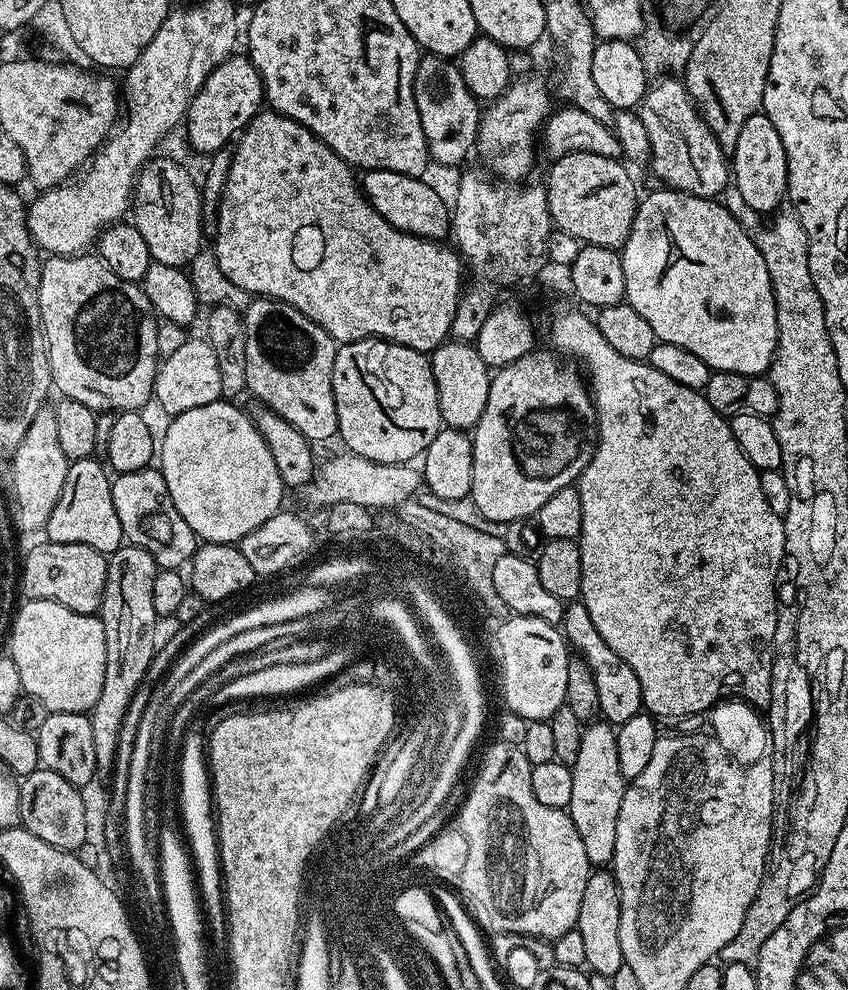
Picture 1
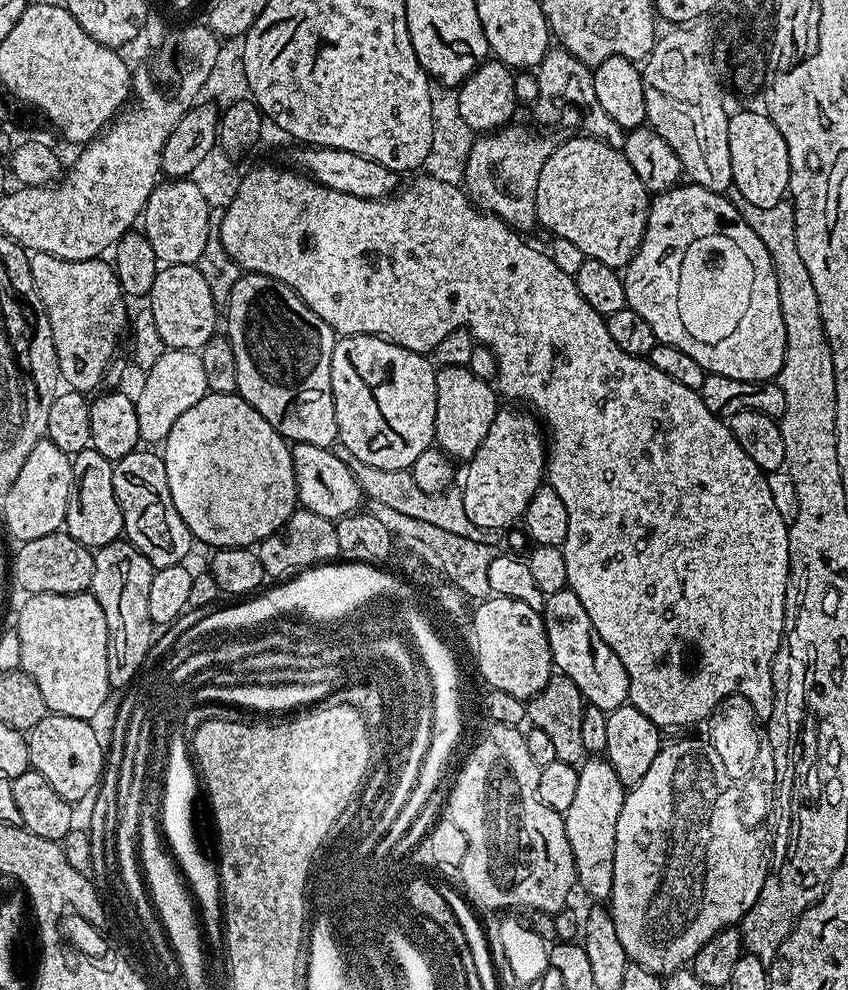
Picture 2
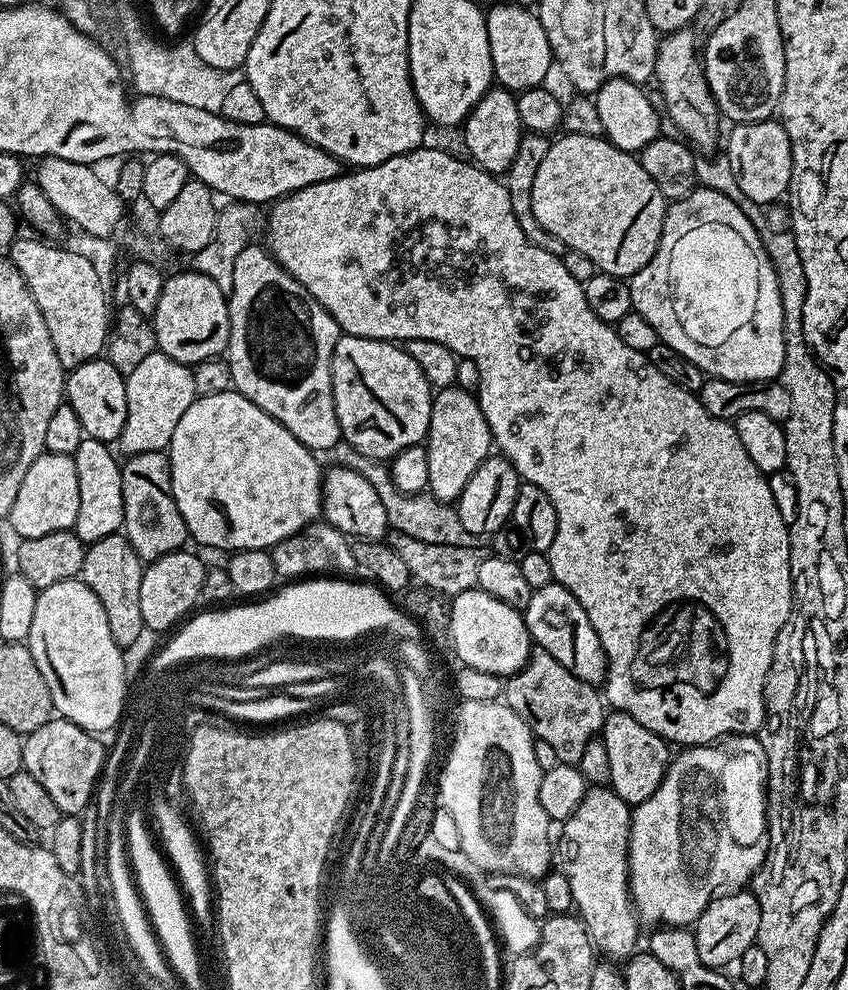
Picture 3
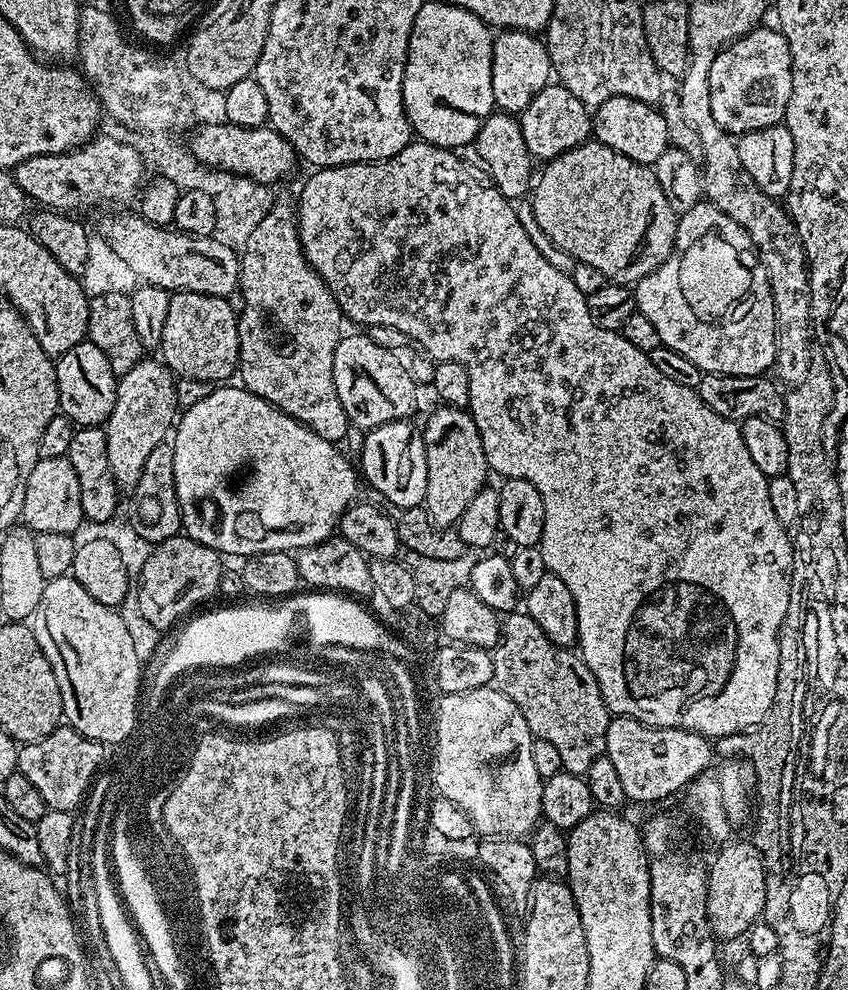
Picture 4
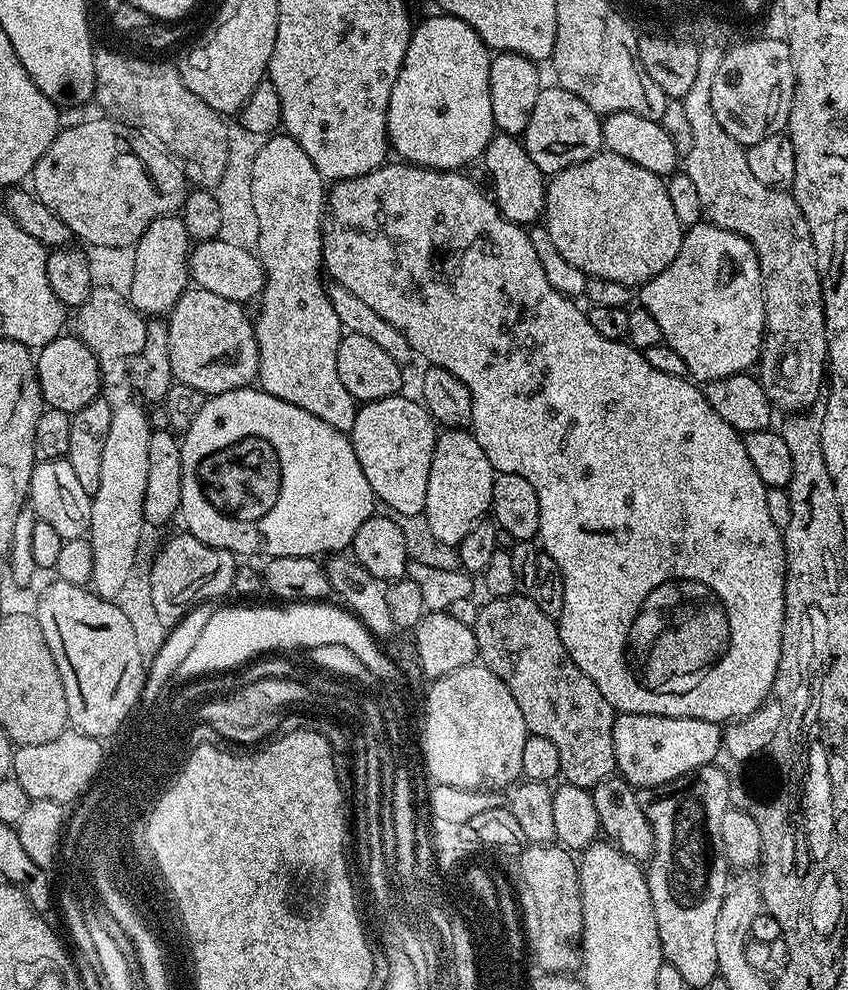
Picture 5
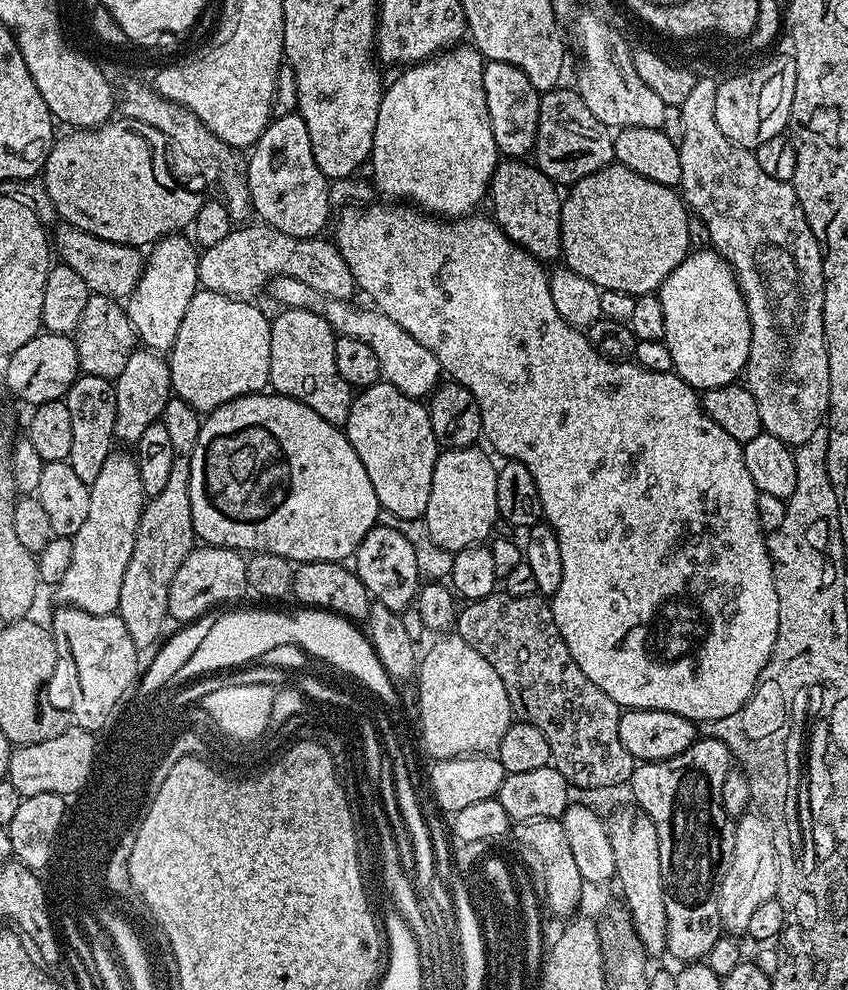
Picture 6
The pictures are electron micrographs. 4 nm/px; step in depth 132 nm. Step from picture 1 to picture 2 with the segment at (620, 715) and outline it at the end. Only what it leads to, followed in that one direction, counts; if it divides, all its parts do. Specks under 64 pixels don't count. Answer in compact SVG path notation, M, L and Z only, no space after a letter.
M565 586L557 593L545 595L542 615L555 671L570 678L585 701L598 706L598 710L609 713L628 703L630 678L626 666L622 666L622 658L602 642L602 634L594 630L594 622L590 622L590 614L586 614L582 602L578 602L578 594Z

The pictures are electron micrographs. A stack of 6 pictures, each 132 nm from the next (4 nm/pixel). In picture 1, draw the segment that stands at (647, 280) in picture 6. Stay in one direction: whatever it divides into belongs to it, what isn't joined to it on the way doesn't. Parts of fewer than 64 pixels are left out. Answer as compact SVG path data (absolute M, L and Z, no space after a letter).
M567 152L551 161L552 169L548 172L548 204L546 210L552 215L552 223L557 229L570 234L581 245L593 244L617 250L623 249L626 238L632 229L636 217L636 184L632 176L620 165L617 158L602 158L602 154L585 152Z

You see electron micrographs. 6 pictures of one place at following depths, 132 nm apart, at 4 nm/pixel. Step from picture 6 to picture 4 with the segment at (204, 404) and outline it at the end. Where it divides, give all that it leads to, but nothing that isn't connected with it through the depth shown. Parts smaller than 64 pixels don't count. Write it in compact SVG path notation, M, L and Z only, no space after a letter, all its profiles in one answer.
M173 292L170 295L170 311L166 313L166 326L162 326L162 342L158 349L169 372L177 377L198 378L209 382L228 382L237 375L240 367L240 339L238 338L237 309L232 309L231 299L197 292Z

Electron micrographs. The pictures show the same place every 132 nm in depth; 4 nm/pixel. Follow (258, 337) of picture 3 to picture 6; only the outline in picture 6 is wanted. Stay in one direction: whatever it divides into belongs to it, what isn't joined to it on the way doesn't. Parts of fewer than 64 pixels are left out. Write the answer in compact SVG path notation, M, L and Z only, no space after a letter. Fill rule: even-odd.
M294 111L285 116L278 116L268 121L266 130L256 139L246 156L248 162L248 185L250 186L250 198L252 199L252 212L263 223L272 228L282 230L282 234L297 236L303 240L316 238L321 235L324 227L329 227L330 205L328 203L328 177L318 170L314 162L314 150L310 146L310 130L306 130L306 122L300 117L299 112ZM284 308L271 317L270 378L271 391L278 396L289 396L314 410L326 422L337 426L347 425L354 389L338 374L334 362L337 333L318 314L302 308Z

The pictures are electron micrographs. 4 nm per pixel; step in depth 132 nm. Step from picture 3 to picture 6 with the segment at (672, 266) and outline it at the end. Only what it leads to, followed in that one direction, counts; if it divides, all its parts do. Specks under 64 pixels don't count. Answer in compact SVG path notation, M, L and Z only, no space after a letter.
M689 251L688 257L660 284L658 295L666 317L664 345L670 350L672 371L691 388L726 386L748 367L752 327L740 284L719 252Z

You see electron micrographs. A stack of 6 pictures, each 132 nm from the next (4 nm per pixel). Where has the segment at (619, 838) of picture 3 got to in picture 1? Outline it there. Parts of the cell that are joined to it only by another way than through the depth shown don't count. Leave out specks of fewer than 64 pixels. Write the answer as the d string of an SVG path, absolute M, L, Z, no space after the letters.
M607 722L589 723L582 734L578 762L570 767L574 787L566 809L568 816L582 838L589 865L611 865L614 858L614 834L618 834L618 810L622 806L626 787L622 770L618 770L616 728Z

